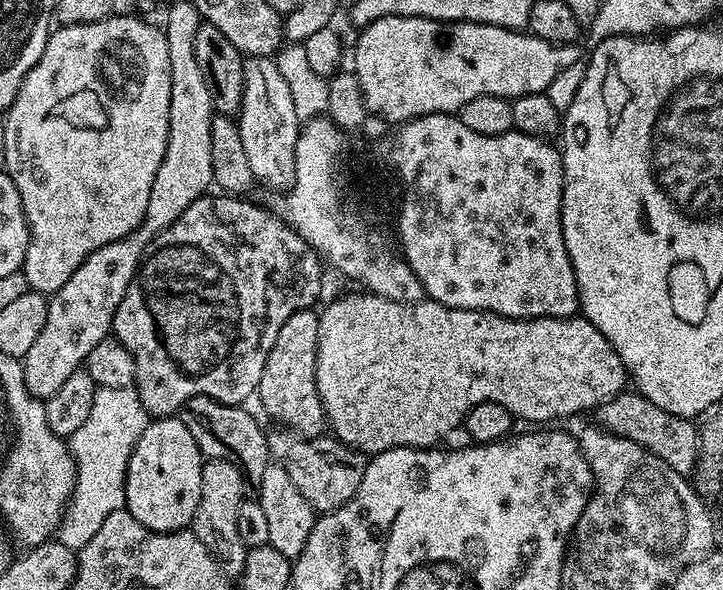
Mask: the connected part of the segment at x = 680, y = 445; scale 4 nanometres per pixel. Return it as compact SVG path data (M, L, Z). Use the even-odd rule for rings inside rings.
M625 390L617 394L613 400L608 400L595 409L595 423L606 432L612 432L615 436L630 438L630 442L638 442L650 454L662 458L666 466L678 470L688 478L697 471L698 461L700 459L700 434L695 424L689 417L670 414L662 410L662 406L654 406L639 392L635 390Z

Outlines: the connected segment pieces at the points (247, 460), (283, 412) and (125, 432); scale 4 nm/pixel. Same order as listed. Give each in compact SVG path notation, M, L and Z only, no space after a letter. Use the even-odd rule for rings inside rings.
M191 396L180 407L178 419L188 427L205 457L231 460L249 485L258 486L270 463L268 438L265 429L260 429L259 422L246 409L244 406L223 404L209 396Z
M305 310L290 314L278 330L278 338L274 338L274 346L266 358L266 366L262 366L262 378L256 388L256 396L264 407L264 412L272 420L277 420L277 425L283 426L289 433L300 438L323 436L326 432L326 417L322 398L316 389L316 351L318 350L318 322L319 315L315 311Z
M135 387L97 388L90 415L70 437L70 451L76 463L76 485L60 519L58 539L61 544L73 550L84 548L86 542L98 534L102 522L124 508L130 454L149 423L148 411L142 406Z

